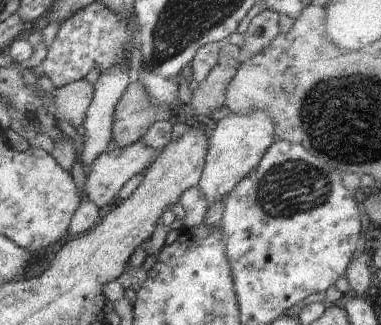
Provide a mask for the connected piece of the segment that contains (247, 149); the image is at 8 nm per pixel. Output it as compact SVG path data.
M259 110L253 115L248 115L247 117L235 113L231 113L231 115L226 118L219 115L217 127L210 138L210 151L208 154L206 169L202 181L198 186L204 194L208 206L213 206L213 204L217 204L219 200L223 200L226 197L228 198L228 196L240 186L241 181L245 180L247 176L251 175L252 172L256 170L260 160L264 158L265 154L267 154L268 148L276 141L275 124L266 110Z

